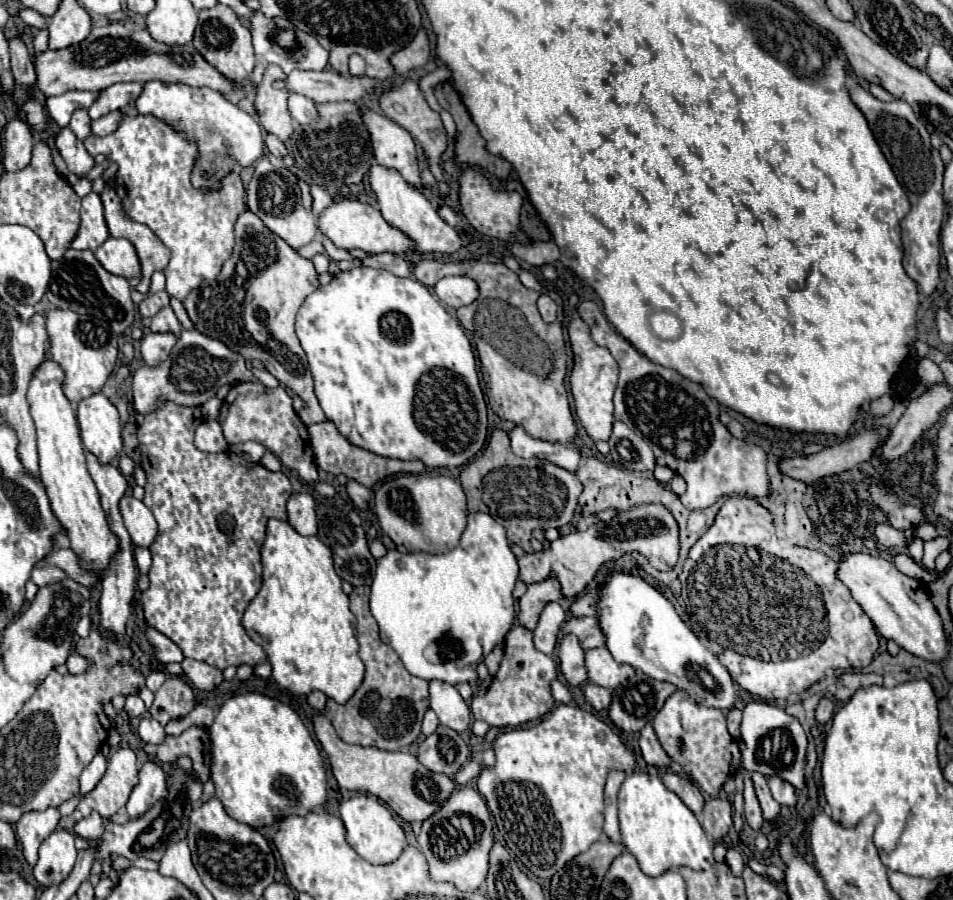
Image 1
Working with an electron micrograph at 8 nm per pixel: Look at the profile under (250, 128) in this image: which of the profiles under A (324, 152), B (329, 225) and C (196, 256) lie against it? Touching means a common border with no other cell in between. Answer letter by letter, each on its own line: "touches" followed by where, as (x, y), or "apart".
A: apart
B: apart
C: touches (195, 145)

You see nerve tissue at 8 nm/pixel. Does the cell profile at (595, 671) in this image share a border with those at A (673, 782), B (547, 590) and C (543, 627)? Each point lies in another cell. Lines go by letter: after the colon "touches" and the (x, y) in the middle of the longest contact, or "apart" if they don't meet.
A: apart
B: apart
C: apart

